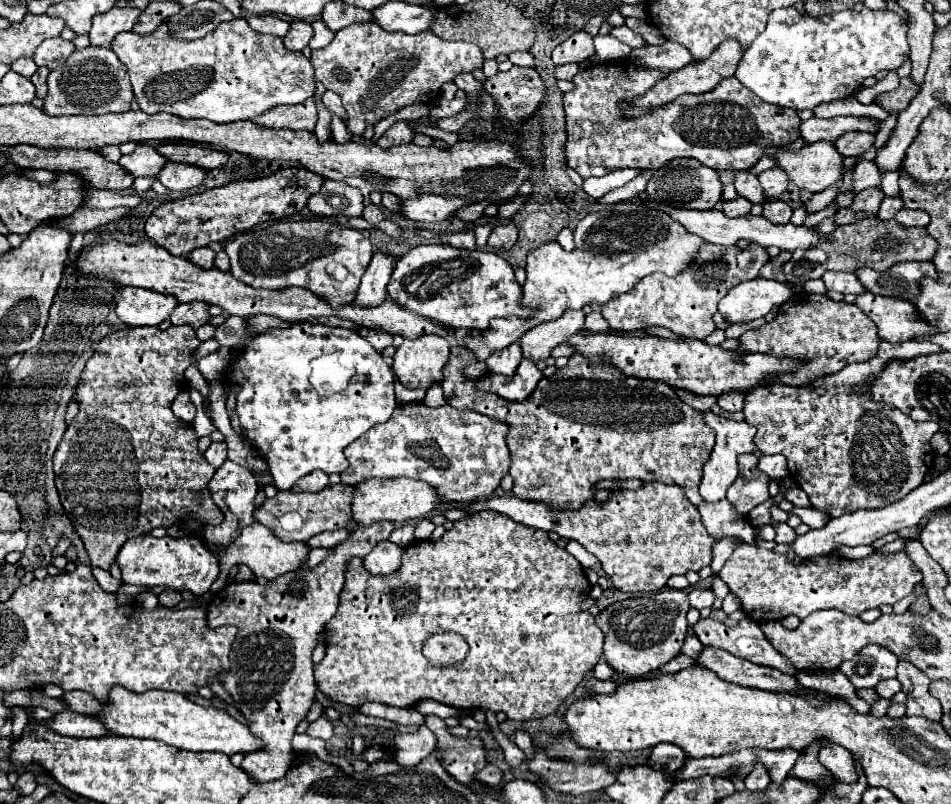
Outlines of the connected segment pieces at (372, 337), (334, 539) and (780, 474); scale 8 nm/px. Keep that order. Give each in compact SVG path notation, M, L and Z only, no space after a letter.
M361 327L359 335L363 339L367 339L377 351L383 351L385 347L389 347L393 343L393 337L389 333L385 333L385 331L381 331L381 329L365 329L365 327Z
M337 529L337 531L329 531L329 533L317 533L315 537L311 537L305 545L315 549L315 547L325 547L325 549L331 549L333 545L337 545L339 541L343 541L347 537L347 529Z
M763 455L763 457L759 457L759 469L763 473L767 473L775 481L779 481L779 479L789 475L783 455Z

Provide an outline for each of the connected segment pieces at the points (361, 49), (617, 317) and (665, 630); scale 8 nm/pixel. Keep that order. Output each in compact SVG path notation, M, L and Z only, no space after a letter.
M355 23L335 33L335 39L323 47L315 49L311 55L311 65L315 69L315 79L321 81L327 89L335 91L343 99L345 115L347 115L347 129L351 135L363 135L367 125L375 125L377 121L395 115L407 105L415 103L435 103L439 99L441 85L447 81L453 81L453 77L461 71L471 73L475 67L483 65L481 49L473 43L449 43L441 41L435 33L423 31L415 35L407 33L385 33L377 23Z
M705 243L699 247L693 267L685 269L683 273L675 277L667 275L649 275L645 277L633 293L619 295L603 305L601 315L607 319L609 327L619 331L619 329L645 329L645 327L667 327L677 335L683 337L697 337L705 339L709 333L715 331L713 323L713 313L717 311L717 303L729 293L731 287L751 281L759 275L759 269L771 259L764 247L751 243L758 249L757 253L749 253L747 249L735 249L735 261L731 263L731 249L725 249L721 245Z
M659 591L651 595L649 603L643 603L639 597L619 601L595 617L595 623L605 633L605 661L623 677L643 677L661 669L673 657L681 653L683 639L687 633L687 615L689 599L685 591Z

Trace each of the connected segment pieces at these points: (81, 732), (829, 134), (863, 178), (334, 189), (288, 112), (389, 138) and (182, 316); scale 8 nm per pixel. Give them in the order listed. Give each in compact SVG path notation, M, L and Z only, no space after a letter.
M61 711L55 719L43 721L43 723L55 729L57 733L69 735L69 737L103 737L111 733L97 717L77 715L77 713L73 715L71 711Z
M833 117L833 119L809 119L801 123L801 137L807 143L815 141L837 141L841 135L849 131L865 131L877 133L877 119L869 117Z
M861 161L855 171L853 171L853 187L855 191L863 191L865 187L877 187L879 177L877 177L877 165L873 161Z
M325 179L321 189L309 197L307 207L317 215L357 217L363 213L363 195L341 181Z
M307 99L299 105L277 105L275 109L269 109L257 117L251 119L257 125L265 127L277 127L277 129L305 129L313 131L317 123L317 107L313 99Z
M397 121L395 125L391 125L391 127L385 131L385 135L377 141L377 145L383 147L383 149L389 149L389 147L393 147L393 145L411 143L411 141L413 141L413 135L415 135L415 133L411 131L411 127L409 127L407 121Z
M191 301L185 305L177 305L175 311L171 313L171 323L173 325L191 325L193 329L199 329L201 325L209 323L209 303L205 301Z

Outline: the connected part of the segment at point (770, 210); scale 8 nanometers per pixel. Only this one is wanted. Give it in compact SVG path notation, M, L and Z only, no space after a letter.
M769 199L769 205L763 205L763 213L765 219L769 219L775 225L785 225L789 223L791 217L791 207L779 199Z

